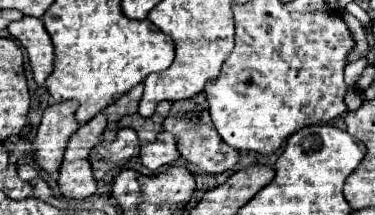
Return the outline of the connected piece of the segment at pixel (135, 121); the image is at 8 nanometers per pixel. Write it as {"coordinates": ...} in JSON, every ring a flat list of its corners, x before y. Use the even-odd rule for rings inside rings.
{"coordinates":[[163,101,159,107,157,107,157,113,153,115,153,117,149,117,149,119,145,119,145,117,141,117,141,115,127,115,127,117,123,117,121,121,119,121,119,127,123,129,123,127,131,127,131,129,135,129,137,131,137,135,139,135,139,139,141,141,157,141,157,135,163,131,163,121,165,121,165,117,169,115,169,109,171,109,171,103,169,101]]}

